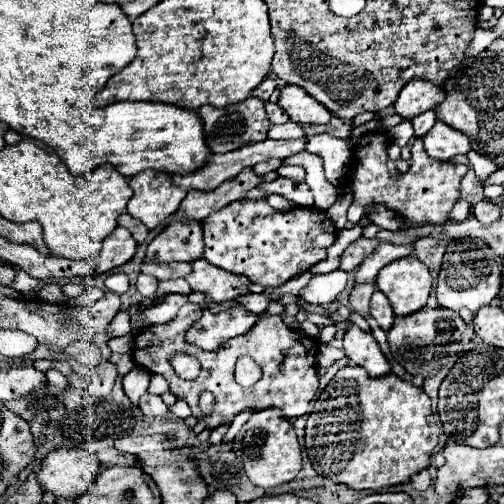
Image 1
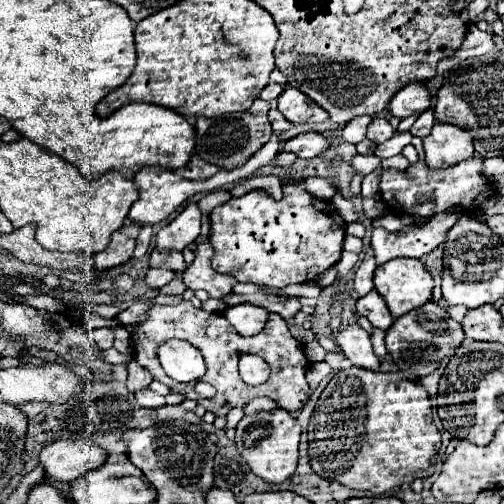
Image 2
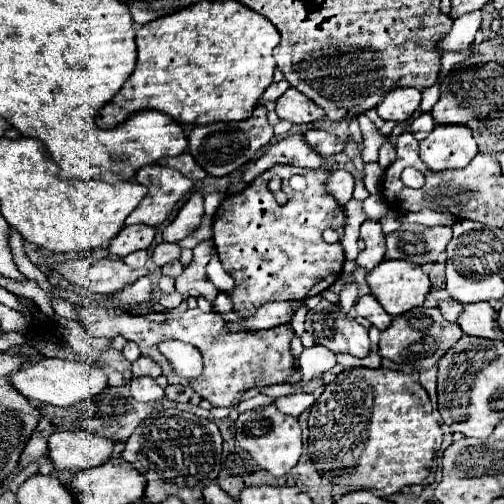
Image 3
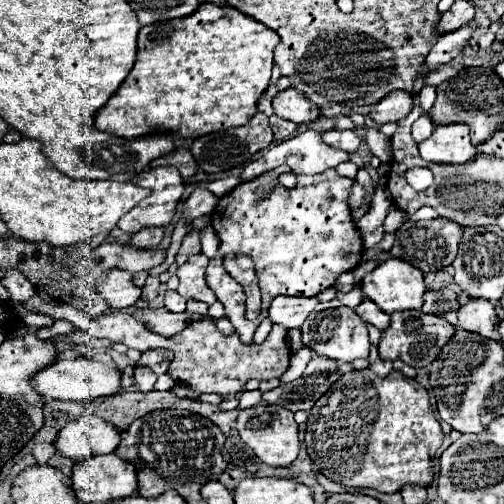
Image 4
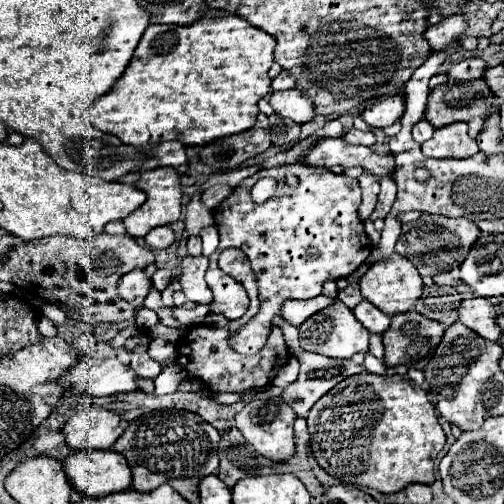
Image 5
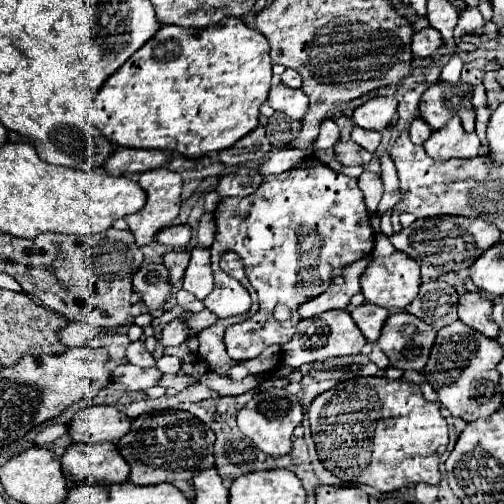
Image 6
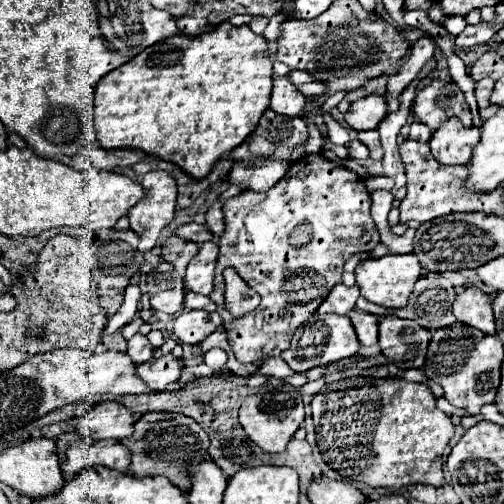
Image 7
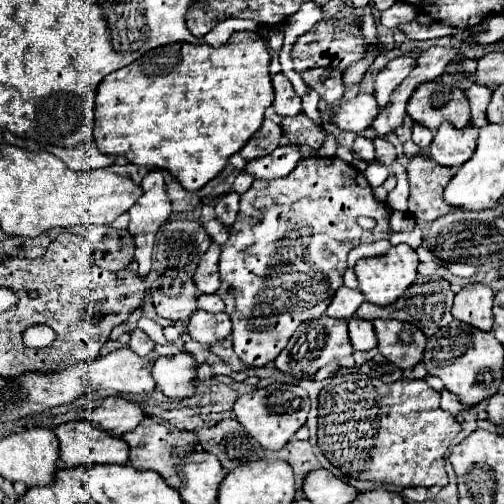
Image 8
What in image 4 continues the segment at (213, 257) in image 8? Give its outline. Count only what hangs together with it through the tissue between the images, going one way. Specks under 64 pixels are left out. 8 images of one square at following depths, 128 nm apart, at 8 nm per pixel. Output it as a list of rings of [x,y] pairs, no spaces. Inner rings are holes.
[[[204,254],[190,256],[186,264],[178,268],[178,278],[180,278],[178,294],[182,294],[184,298],[194,298],[206,304],[214,304],[216,296],[206,284],[206,266],[208,258]]]

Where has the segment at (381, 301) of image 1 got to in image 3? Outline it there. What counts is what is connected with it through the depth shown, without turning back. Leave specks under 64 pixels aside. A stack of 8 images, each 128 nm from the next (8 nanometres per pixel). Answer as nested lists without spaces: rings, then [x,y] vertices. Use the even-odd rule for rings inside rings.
[[[372,294],[362,296],[362,298],[356,302],[354,310],[356,310],[358,316],[364,316],[366,320],[370,320],[378,330],[386,330],[386,328],[390,326],[392,316],[386,314],[386,310],[378,304],[378,300],[376,300]]]

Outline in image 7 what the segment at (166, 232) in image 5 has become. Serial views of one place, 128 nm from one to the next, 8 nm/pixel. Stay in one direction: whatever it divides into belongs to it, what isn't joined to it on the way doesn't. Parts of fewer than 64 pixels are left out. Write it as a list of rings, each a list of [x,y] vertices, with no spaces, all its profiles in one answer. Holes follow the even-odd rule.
[[[194,222],[180,226],[180,228],[176,230],[176,236],[182,238],[182,240],[188,240],[188,242],[196,242],[198,246],[204,244],[204,242],[208,242],[208,240],[212,240],[212,236],[210,236],[210,232],[206,230],[206,226],[204,226],[204,224],[194,224]]]

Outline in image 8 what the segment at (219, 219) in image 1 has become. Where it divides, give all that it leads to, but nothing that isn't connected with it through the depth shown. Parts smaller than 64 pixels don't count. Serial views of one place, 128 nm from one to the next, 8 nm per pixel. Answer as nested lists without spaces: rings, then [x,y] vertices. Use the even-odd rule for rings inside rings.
[[[302,158],[298,166],[284,178],[276,180],[254,180],[248,192],[240,196],[240,210],[236,222],[230,226],[230,238],[222,246],[220,254],[220,288],[216,294],[226,304],[226,314],[232,320],[230,338],[234,342],[236,356],[246,366],[266,366],[270,364],[288,344],[300,322],[308,318],[320,318],[334,292],[342,286],[342,274],[346,272],[346,256],[354,246],[378,242],[388,238],[388,218],[390,208],[378,202],[372,194],[370,184],[364,174],[352,164],[340,158]],[[360,216],[370,216],[376,220],[372,230],[362,230],[358,226]]]

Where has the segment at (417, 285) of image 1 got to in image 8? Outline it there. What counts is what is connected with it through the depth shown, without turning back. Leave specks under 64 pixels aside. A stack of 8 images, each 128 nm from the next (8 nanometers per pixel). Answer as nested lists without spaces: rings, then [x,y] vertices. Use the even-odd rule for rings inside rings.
[[[398,244],[398,246],[392,246],[386,254],[382,256],[372,256],[372,258],[362,258],[356,262],[354,266],[354,272],[358,276],[358,290],[364,294],[364,298],[372,304],[378,304],[378,306],[388,306],[388,304],[394,304],[402,294],[404,290],[416,280],[416,268],[418,268],[420,260],[416,256],[416,252],[406,246],[406,244]]]

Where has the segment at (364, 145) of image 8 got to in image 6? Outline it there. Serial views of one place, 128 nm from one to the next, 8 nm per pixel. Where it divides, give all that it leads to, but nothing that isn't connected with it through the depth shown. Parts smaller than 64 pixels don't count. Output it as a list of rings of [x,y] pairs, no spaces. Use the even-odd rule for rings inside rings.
[[[340,140],[334,146],[334,156],[342,166],[366,166],[372,160],[372,154],[352,140],[348,140],[348,142]]]

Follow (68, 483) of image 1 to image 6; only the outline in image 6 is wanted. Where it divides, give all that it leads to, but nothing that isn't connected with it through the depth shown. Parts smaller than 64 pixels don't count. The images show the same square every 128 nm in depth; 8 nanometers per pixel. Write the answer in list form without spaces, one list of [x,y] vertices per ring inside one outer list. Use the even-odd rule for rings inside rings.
[[[90,406],[68,426],[74,444],[78,442],[112,442],[116,444],[130,430],[130,418],[114,406]]]

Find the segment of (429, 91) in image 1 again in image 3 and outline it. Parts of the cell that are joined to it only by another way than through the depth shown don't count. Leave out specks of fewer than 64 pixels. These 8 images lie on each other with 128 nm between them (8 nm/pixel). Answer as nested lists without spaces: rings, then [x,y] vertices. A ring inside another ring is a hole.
[[[396,88],[384,96],[384,100],[378,104],[378,114],[382,120],[394,120],[402,122],[408,120],[420,106],[422,92],[416,88]]]

